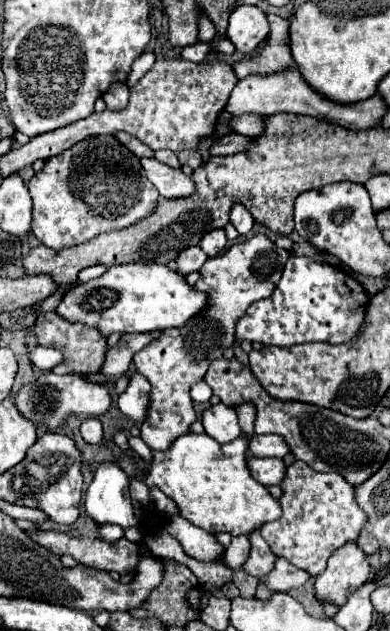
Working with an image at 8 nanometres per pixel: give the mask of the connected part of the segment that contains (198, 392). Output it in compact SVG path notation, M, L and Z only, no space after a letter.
M202 381L202 383L196 383L192 389L190 389L190 393L192 393L192 399L196 401L196 403L206 403L210 397L212 397L212 391L208 389L208 385Z

